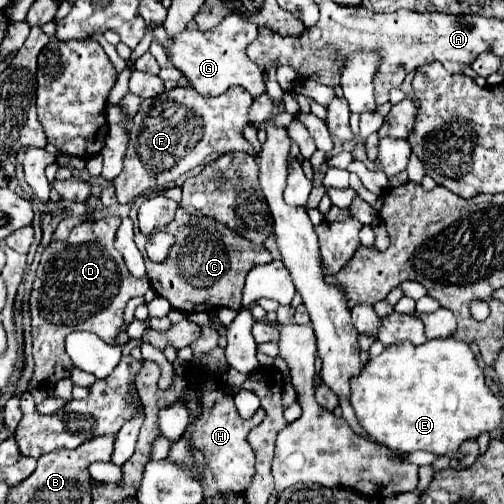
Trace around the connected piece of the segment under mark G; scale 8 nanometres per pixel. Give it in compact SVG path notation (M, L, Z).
M231 15L231 17L225 17L225 21L217 29L207 31L207 33L201 33L197 29L195 31L185 29L175 39L169 39L165 29L157 27L153 31L153 35L155 35L155 41L159 41L171 55L169 57L171 63L179 71L183 71L183 75L191 81L195 91L201 93L203 97L217 97L233 85L245 87L253 99L267 93L263 71L245 53L245 47L257 37L255 23L251 23L239 15Z

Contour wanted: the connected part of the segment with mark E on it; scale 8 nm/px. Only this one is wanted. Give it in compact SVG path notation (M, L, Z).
M431 339L419 347L409 341L387 347L379 357L371 357L359 377L351 381L351 405L363 429L379 443L397 453L413 453L417 449L439 457L461 459L459 447L465 441L477 439L481 433L491 433L501 425L503 403L485 385L485 375L467 343L449 339Z

